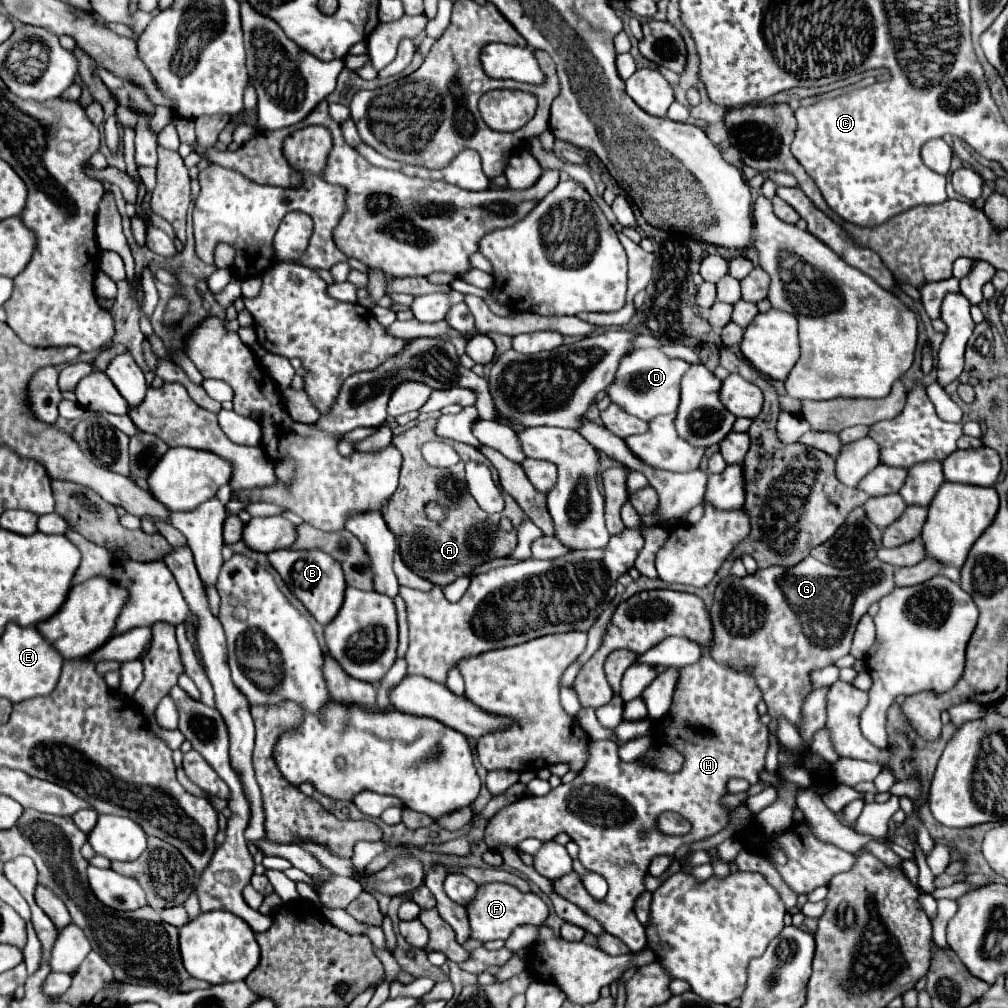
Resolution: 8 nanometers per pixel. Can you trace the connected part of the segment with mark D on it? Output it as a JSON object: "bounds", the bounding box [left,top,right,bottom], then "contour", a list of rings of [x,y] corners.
{"bounds":[605,348,689,422],"contour":[[[635,348],[625,354],[619,362],[613,384],[605,390],[613,404],[621,406],[627,414],[651,422],[661,414],[673,414],[679,406],[679,380],[689,368],[685,360],[675,360],[665,356],[657,348]]]}

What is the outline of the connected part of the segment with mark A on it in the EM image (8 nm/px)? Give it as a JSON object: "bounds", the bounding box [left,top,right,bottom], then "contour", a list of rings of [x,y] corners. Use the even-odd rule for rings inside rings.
{"bounds":[381,420,523,586],"contour":[[[425,420],[425,422],[419,422],[417,426],[413,426],[411,430],[399,434],[399,436],[393,436],[393,444],[399,448],[399,452],[403,454],[403,466],[401,466],[401,478],[399,478],[399,490],[395,490],[395,494],[391,496],[391,500],[387,500],[387,504],[383,504],[381,508],[381,514],[383,514],[383,520],[387,522],[387,528],[391,530],[391,534],[399,540],[399,552],[401,552],[401,558],[403,562],[417,574],[421,576],[423,580],[431,580],[433,584],[439,584],[439,586],[447,586],[451,582],[455,582],[457,578],[461,576],[471,576],[473,568],[477,568],[481,562],[489,562],[489,560],[495,560],[495,558],[505,558],[513,552],[515,544],[517,544],[517,528],[513,528],[511,532],[505,532],[501,530],[497,524],[499,524],[499,518],[509,518],[515,526],[519,524],[521,516],[523,516],[523,510],[517,506],[517,502],[509,496],[509,494],[503,494],[505,498],[505,508],[503,512],[499,514],[487,514],[483,512],[475,498],[469,494],[467,486],[465,486],[465,464],[469,460],[475,460],[475,462],[481,462],[481,464],[487,464],[487,468],[491,470],[493,466],[489,464],[489,460],[473,446],[469,444],[461,444],[461,442],[453,442],[453,440],[443,440],[443,438],[437,438],[435,432],[433,432],[433,426],[435,426],[435,420]],[[431,440],[443,440],[447,444],[451,444],[455,448],[455,452],[459,454],[459,464],[451,466],[451,468],[431,468],[423,456],[421,456],[421,446],[425,442],[431,442]],[[429,500],[439,500],[447,506],[449,510],[449,516],[443,524],[435,524],[431,520],[427,520],[423,508]]]}

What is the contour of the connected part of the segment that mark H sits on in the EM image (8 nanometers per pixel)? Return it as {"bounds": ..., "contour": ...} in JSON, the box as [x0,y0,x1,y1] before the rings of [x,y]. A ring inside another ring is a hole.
{"bounds":[483,646,769,952],"contour":[[[701,646],[701,658],[695,664],[681,668],[681,678],[675,686],[669,712],[653,724],[653,732],[657,732],[655,744],[657,746],[673,746],[685,758],[685,762],[683,762],[685,768],[669,774],[659,768],[643,766],[641,762],[625,764],[623,760],[619,760],[619,756],[615,752],[615,747],[618,747],[616,743],[610,740],[590,740],[587,764],[575,776],[573,782],[559,784],[547,796],[525,796],[505,808],[501,808],[487,822],[483,842],[487,844],[489,850],[497,850],[499,846],[517,846],[519,842],[523,842],[525,838],[531,838],[531,836],[539,838],[539,840],[551,840],[553,836],[557,836],[561,832],[569,834],[569,838],[573,842],[577,842],[577,846],[579,846],[578,859],[587,870],[593,870],[593,872],[605,876],[605,880],[609,884],[609,892],[603,900],[593,898],[589,892],[585,892],[581,878],[575,871],[555,880],[555,890],[565,900],[577,904],[585,914],[595,918],[609,934],[623,940],[633,952],[645,948],[647,946],[645,928],[637,920],[637,916],[633,912],[633,904],[635,904],[635,898],[645,890],[643,878],[647,876],[651,858],[657,854],[673,856],[681,844],[709,838],[727,826],[729,810],[723,810],[723,806],[721,806],[721,796],[727,794],[727,790],[725,790],[727,780],[743,778],[751,785],[760,780],[759,773],[765,767],[765,756],[769,750],[769,730],[759,722],[759,714],[757,714],[757,704],[761,702],[761,696],[763,696],[763,692],[757,686],[757,680],[751,672],[745,672],[745,670],[733,668],[729,664],[721,664],[721,662],[713,660],[711,648]],[[669,810],[685,816],[693,824],[693,830],[687,836],[667,836],[661,830],[657,830],[657,818]]]}

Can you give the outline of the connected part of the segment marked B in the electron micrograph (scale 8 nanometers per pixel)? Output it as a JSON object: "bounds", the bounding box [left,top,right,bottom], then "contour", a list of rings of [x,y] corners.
{"bounds":[267,550,345,626],"contour":[[[277,550],[267,554],[271,566],[279,572],[287,588],[301,600],[301,604],[311,612],[311,616],[325,626],[331,622],[341,604],[343,604],[343,592],[345,592],[345,580],[343,580],[343,570],[337,560],[327,556],[325,552],[319,550]]]}

